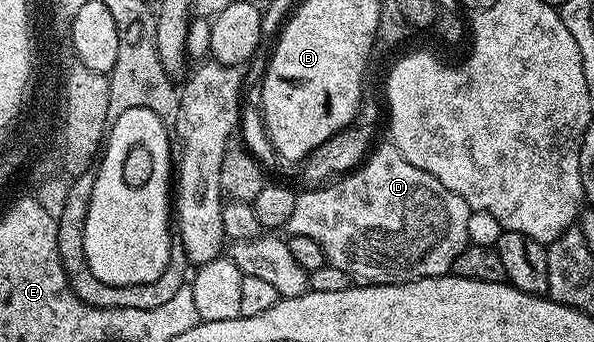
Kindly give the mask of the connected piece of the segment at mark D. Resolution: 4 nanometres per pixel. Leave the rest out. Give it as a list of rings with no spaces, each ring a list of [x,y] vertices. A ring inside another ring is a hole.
[[[393,141],[385,142],[382,144],[379,142],[369,152],[361,166],[355,167],[353,171],[342,175],[337,181],[331,182],[329,185],[318,185],[313,189],[306,189],[304,193],[301,192],[296,201],[296,209],[292,209],[292,217],[288,217],[285,230],[290,235],[312,237],[312,241],[316,241],[316,245],[320,245],[320,249],[324,249],[324,257],[329,266],[344,269],[344,273],[348,273],[351,280],[362,285],[407,283],[413,279],[435,279],[441,275],[451,274],[456,257],[460,257],[462,250],[470,243],[468,217],[472,209],[464,201],[464,197],[452,193],[452,189],[444,189],[444,185],[440,185],[440,181],[436,181],[436,177],[432,177],[432,173],[424,173],[424,169],[416,169],[416,165],[412,165],[412,161],[408,161],[408,157],[404,157],[404,153],[400,153],[400,149]]]

